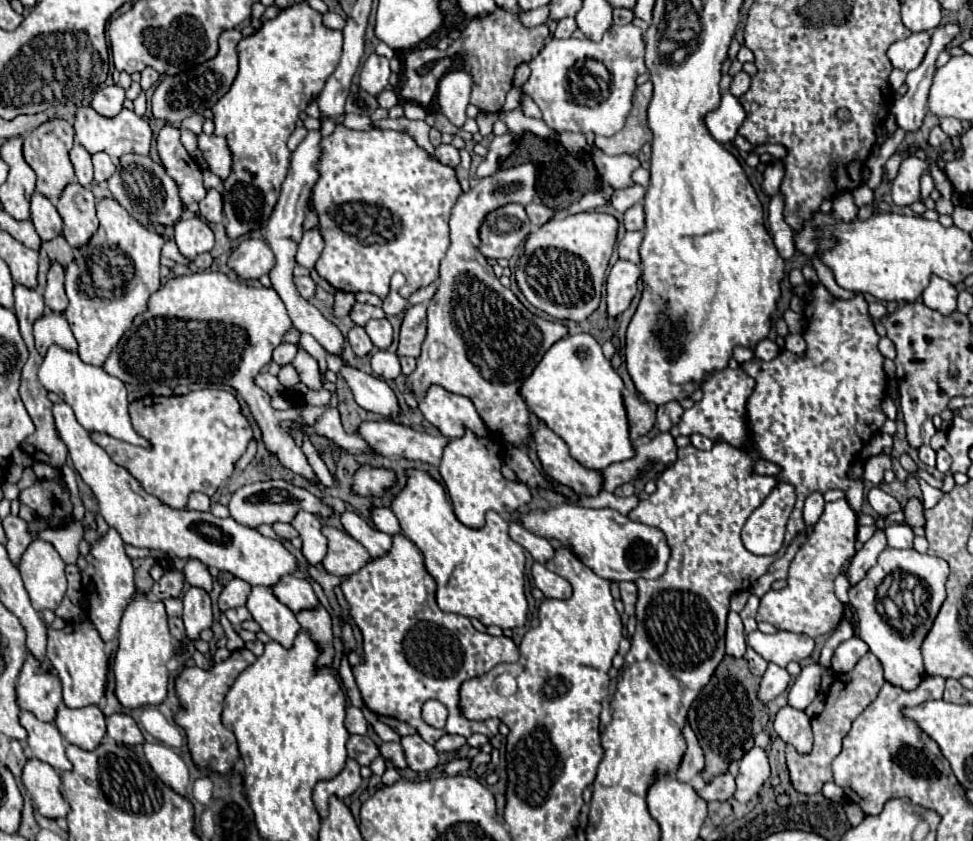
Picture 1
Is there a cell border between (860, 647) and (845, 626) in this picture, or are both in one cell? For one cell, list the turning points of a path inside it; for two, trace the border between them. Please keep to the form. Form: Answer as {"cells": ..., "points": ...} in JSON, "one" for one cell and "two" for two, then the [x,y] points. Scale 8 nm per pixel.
{"cells":"two","points":[[830,667],[830,661],[835,648],[841,642],[850,640],[856,635]]}

